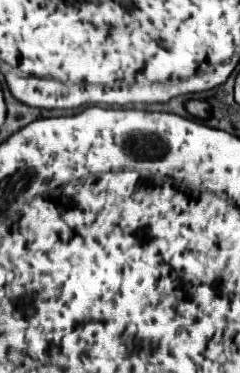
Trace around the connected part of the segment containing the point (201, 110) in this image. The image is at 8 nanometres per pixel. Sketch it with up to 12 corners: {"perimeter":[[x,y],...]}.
{"perimeter":[[188,100],[186,110],[196,118],[210,116],[206,100]]}

